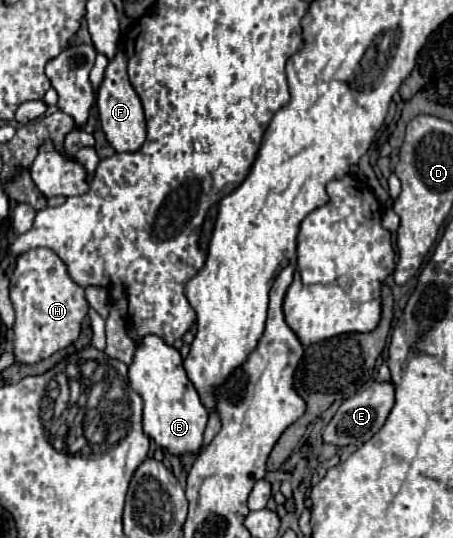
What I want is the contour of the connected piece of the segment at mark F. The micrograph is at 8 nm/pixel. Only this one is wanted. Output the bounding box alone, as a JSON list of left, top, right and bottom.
[96,50,146,152]

